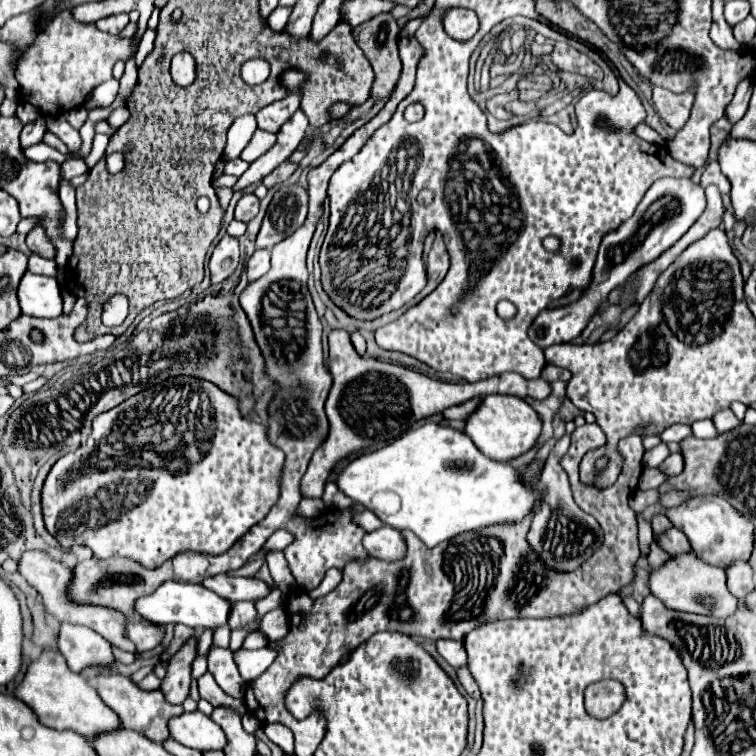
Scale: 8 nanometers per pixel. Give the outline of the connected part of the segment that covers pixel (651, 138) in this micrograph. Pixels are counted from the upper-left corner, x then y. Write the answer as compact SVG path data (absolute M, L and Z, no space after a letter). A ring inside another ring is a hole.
M638 124L638 126L636 126L636 134L638 134L642 140L650 142L650 144L658 144L658 146L664 146L664 144L666 144L666 140L664 140L654 128L650 128L650 126L646 126L646 124Z

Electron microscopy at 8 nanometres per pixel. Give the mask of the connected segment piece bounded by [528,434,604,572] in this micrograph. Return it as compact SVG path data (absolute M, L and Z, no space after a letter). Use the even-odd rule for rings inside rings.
M566 434L556 442L556 446L552 448L552 452L546 458L546 464L540 474L540 484L544 484L544 488L548 488L548 496L544 496L544 504L542 504L540 512L536 512L536 516L532 518L532 524L528 530L530 548L538 554L538 558L548 568L552 568L556 572L576 570L604 542L604 532L602 532L600 524L594 520L594 516L590 516L582 508L578 508L572 498L568 476L566 476L564 468L560 466L560 460L562 460L564 452L568 450L568 446L570 446L570 436Z

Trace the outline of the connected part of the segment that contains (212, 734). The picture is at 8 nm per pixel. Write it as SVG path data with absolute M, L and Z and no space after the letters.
M200 710L184 712L182 716L172 718L168 728L174 740L200 752L222 750L228 744L228 738L222 728Z

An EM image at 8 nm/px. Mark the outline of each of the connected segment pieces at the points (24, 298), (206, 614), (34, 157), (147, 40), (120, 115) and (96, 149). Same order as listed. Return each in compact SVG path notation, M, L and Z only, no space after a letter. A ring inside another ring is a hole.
M24 272L18 284L18 302L24 314L38 318L54 318L62 314L62 296L56 278Z
M164 582L154 594L144 596L136 602L136 610L150 622L156 624L186 624L194 630L216 630L228 624L232 602L218 596L216 592L204 588L202 584L182 584L182 582Z
M40 142L36 145L24 149L24 155L26 156L26 158L32 161L44 162L46 160L51 159L58 162L60 165L66 160L72 159L73 157L84 158L78 156L76 152L74 154L73 153L62 154L58 152L56 149L48 146L47 144L44 144L44 142Z
M146 28L144 36L142 36L140 44L138 44L138 52L136 52L136 66L140 66L140 64L144 62L144 58L148 56L148 52L152 50L152 46L154 46L154 36L156 36L156 32L154 32L152 28Z
M118 108L114 110L109 118L106 120L112 128L120 127L129 118L129 112L125 108Z
M96 134L94 142L92 142L92 152L84 158L84 162L88 164L88 168L92 168L106 152L106 144L108 144L108 136L106 134Z

